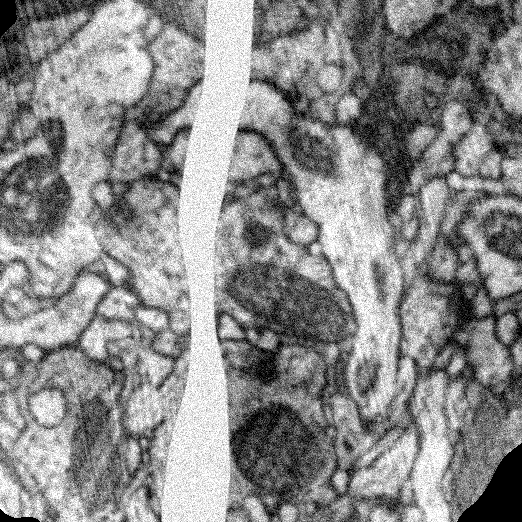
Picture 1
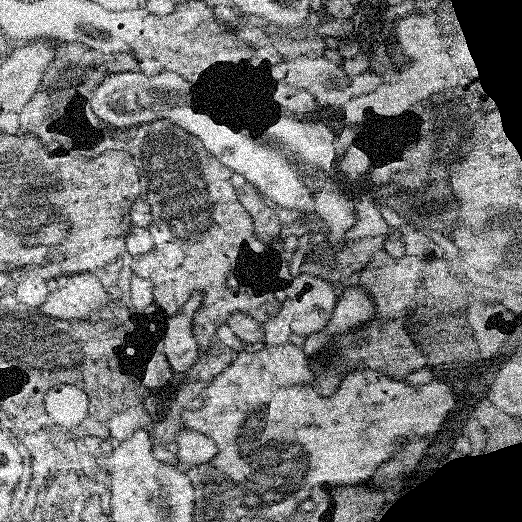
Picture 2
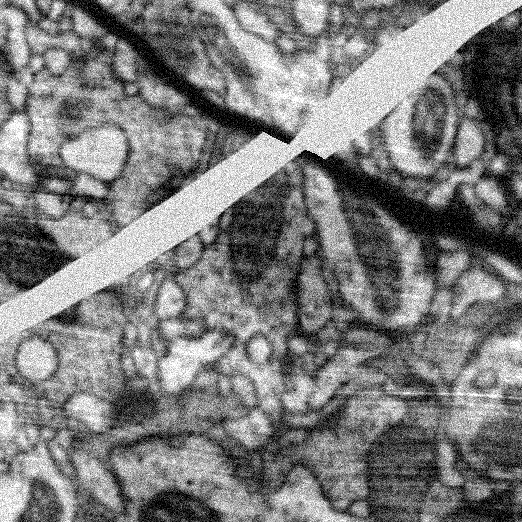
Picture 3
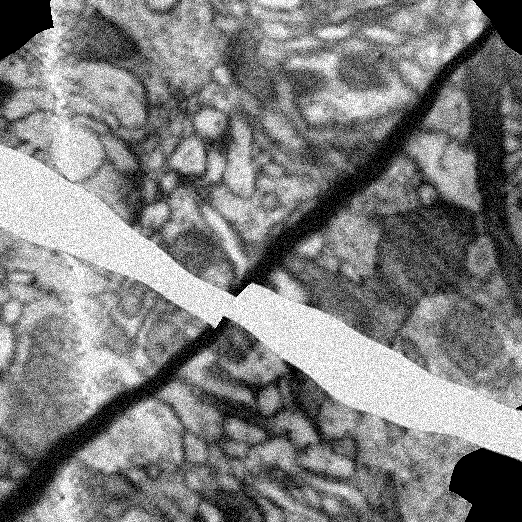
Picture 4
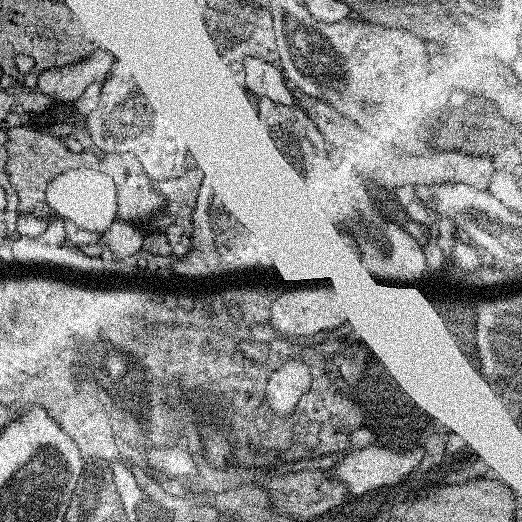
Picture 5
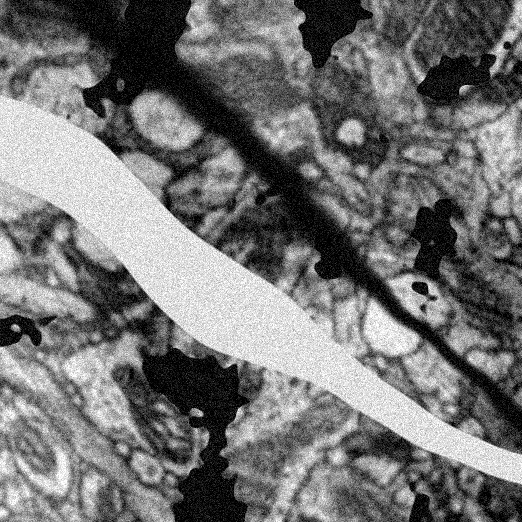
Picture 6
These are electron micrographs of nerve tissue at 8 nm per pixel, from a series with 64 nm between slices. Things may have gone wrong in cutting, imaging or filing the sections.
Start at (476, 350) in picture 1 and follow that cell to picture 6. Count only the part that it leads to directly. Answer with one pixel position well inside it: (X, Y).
(101, 498)

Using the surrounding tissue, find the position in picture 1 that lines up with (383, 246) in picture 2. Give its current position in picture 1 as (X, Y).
(325, 91)

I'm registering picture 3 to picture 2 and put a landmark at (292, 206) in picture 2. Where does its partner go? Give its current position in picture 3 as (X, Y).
(349, 310)

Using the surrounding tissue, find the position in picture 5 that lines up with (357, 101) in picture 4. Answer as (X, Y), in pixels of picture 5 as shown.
(181, 440)

